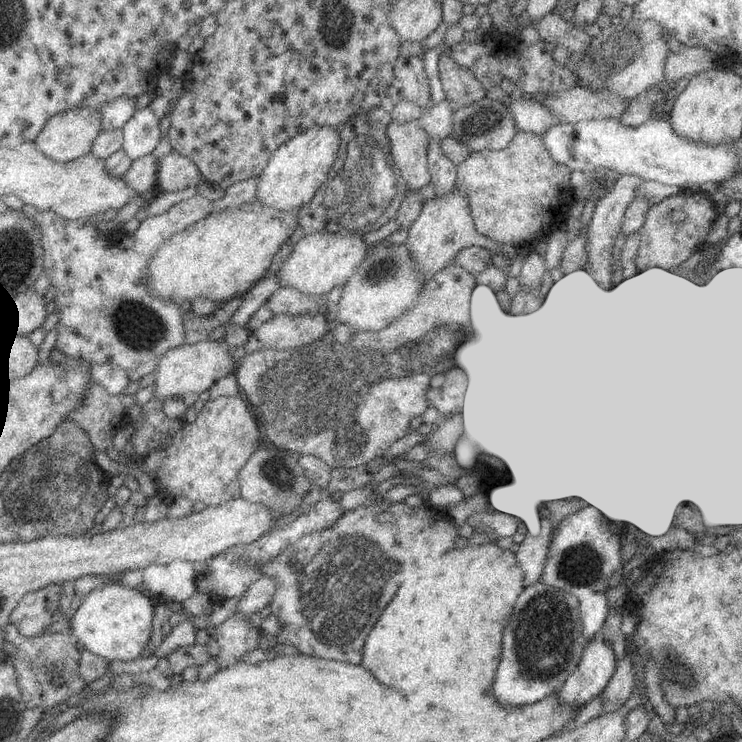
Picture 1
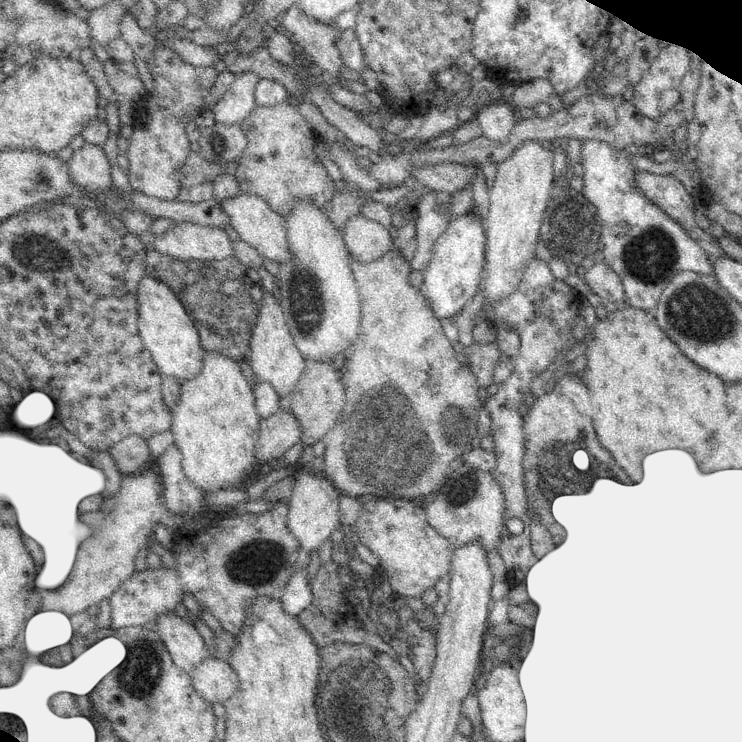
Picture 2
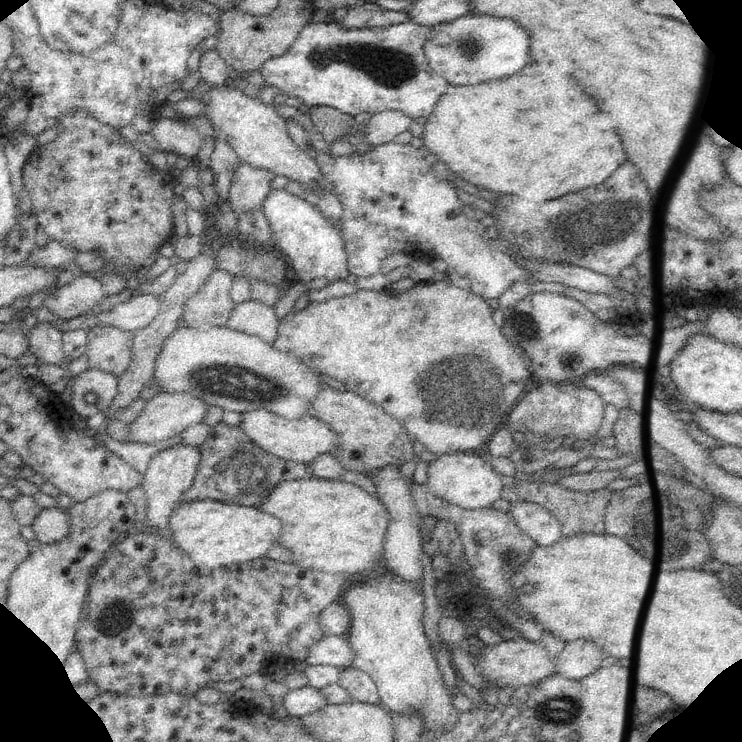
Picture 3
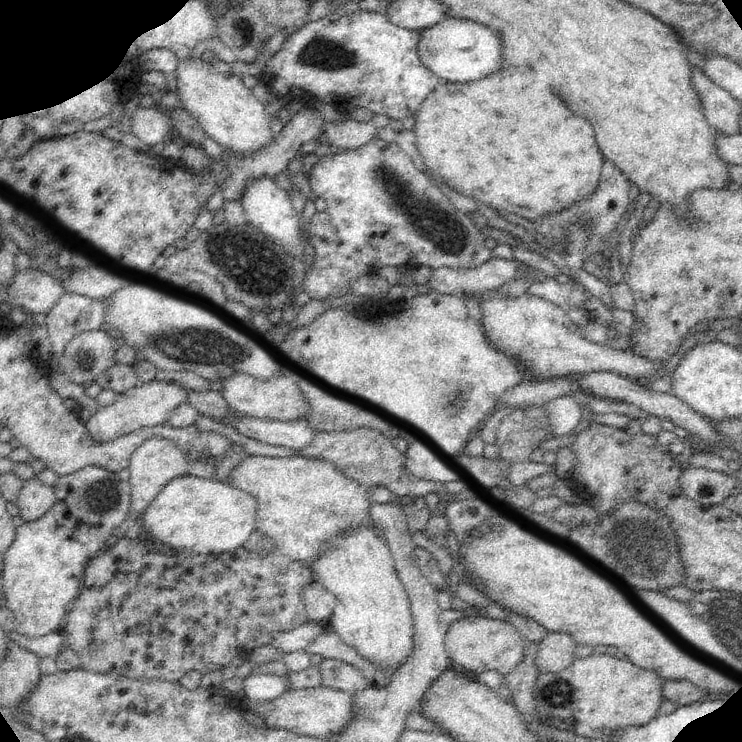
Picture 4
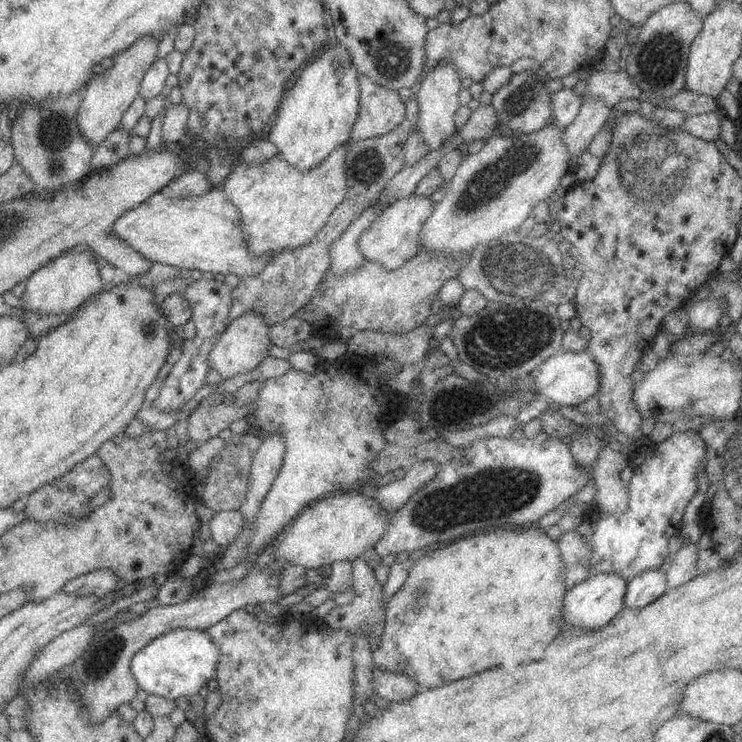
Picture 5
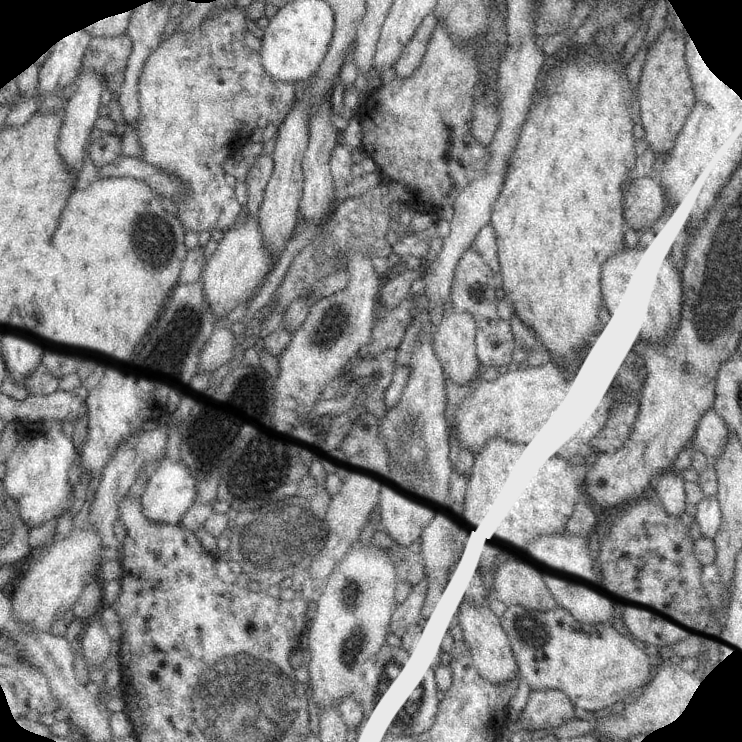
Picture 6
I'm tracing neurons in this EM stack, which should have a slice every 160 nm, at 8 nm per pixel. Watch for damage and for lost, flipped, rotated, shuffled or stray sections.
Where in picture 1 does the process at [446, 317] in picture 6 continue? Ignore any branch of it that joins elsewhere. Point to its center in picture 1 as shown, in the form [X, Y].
[190, 369]

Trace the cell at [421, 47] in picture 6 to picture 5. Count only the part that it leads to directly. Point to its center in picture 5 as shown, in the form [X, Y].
[102, 583]

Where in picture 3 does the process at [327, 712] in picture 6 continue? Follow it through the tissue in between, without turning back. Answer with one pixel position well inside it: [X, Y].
[135, 313]

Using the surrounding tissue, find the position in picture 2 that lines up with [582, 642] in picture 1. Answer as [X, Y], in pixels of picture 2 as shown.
[725, 298]

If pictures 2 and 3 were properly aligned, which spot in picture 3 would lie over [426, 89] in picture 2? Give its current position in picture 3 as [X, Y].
[146, 197]

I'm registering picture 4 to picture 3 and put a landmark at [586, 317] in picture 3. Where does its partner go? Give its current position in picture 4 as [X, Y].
[567, 333]

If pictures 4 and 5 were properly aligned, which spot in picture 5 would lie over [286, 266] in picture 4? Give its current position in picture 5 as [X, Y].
[487, 362]

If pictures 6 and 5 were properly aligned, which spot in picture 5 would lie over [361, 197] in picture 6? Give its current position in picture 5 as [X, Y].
[236, 497]

